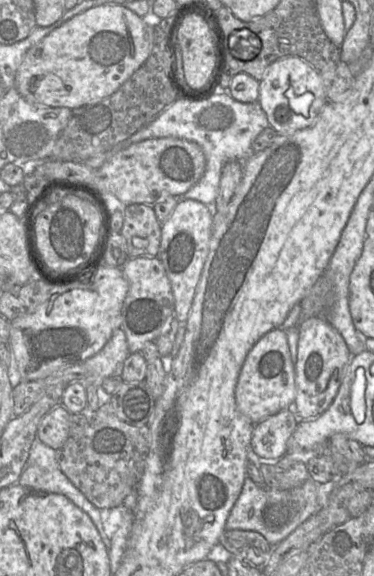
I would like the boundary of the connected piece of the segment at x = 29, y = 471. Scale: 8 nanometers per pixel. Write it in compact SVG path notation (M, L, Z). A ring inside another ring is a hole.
M26 465L17 484L34 490L60 494L67 497L91 518L107 550L111 547L110 540L103 528L100 510L71 483L60 469L47 470L37 466Z

